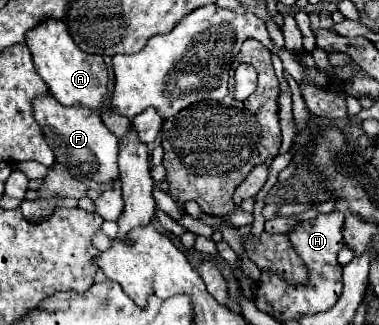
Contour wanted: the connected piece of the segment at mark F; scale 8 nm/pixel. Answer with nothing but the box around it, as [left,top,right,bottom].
[32,95,118,183]

